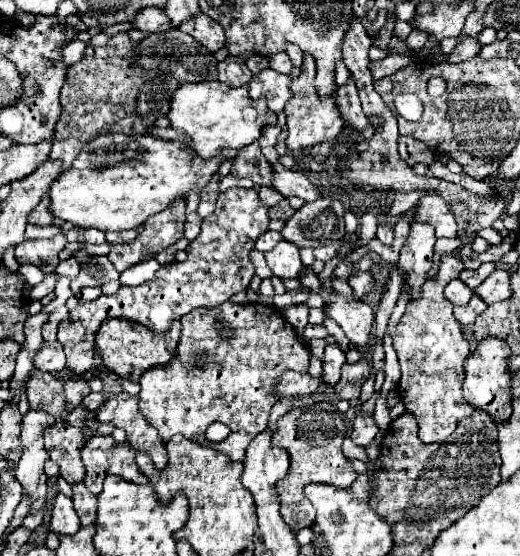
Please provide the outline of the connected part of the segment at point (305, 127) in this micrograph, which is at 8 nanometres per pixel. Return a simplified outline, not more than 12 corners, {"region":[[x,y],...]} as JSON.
{"region":[[306,53],[284,107],[288,149],[334,139],[344,127],[334,97],[316,91]]}

